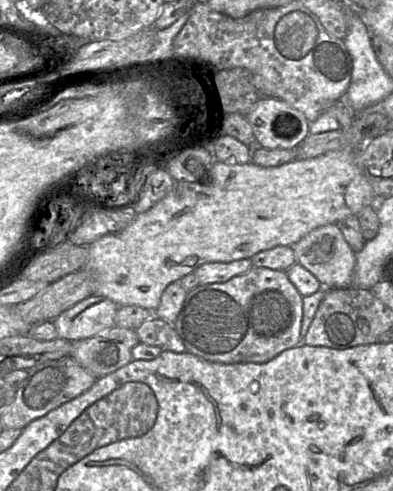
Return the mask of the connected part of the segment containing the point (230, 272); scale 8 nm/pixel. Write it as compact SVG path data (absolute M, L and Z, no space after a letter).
M242 259L228 263L211 262L199 266L193 273L198 285L227 282L231 278L244 274L253 268L250 259Z

